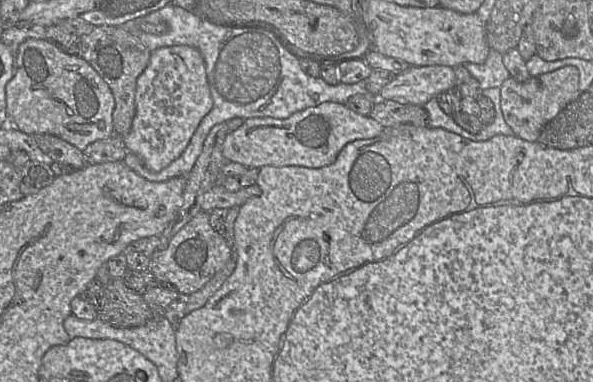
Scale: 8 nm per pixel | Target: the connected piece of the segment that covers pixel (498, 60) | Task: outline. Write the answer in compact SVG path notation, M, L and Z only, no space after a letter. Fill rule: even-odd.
M491 48L485 63L464 63L463 65L479 82L482 90L500 88L502 83L511 77L503 64L503 54Z

